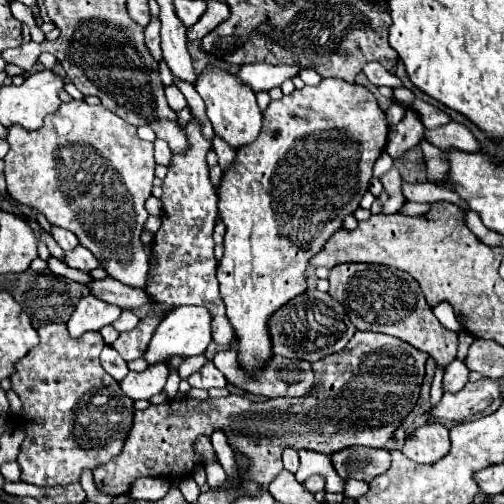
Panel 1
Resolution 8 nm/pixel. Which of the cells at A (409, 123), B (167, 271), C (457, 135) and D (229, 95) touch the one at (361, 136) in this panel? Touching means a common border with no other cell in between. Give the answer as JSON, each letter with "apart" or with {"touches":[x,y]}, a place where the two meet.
{"A":{"touches":[386,138]},"B":{"touches":[224,305]},"C":"apart","D":{"touches":[256,136]}}

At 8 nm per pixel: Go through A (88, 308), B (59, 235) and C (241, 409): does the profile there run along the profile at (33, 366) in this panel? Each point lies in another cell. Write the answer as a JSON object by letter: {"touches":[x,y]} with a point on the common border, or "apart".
{"A":{"touches":[81,335]},"B":"apart","C":{"touches":[121,447]}}

